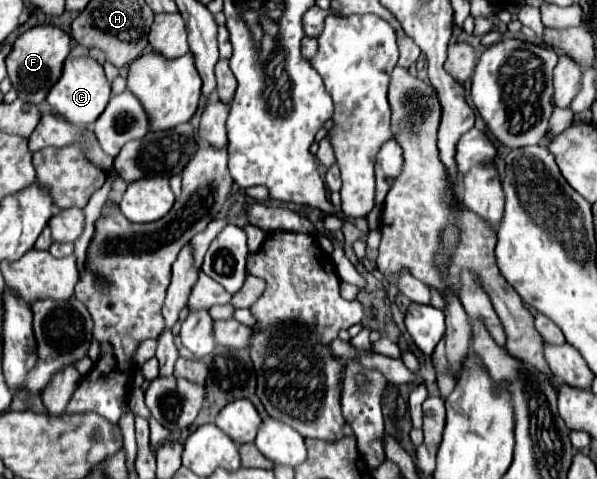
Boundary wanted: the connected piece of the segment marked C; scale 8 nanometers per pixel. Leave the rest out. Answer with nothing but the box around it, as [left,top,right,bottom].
[47,56,111,126]

